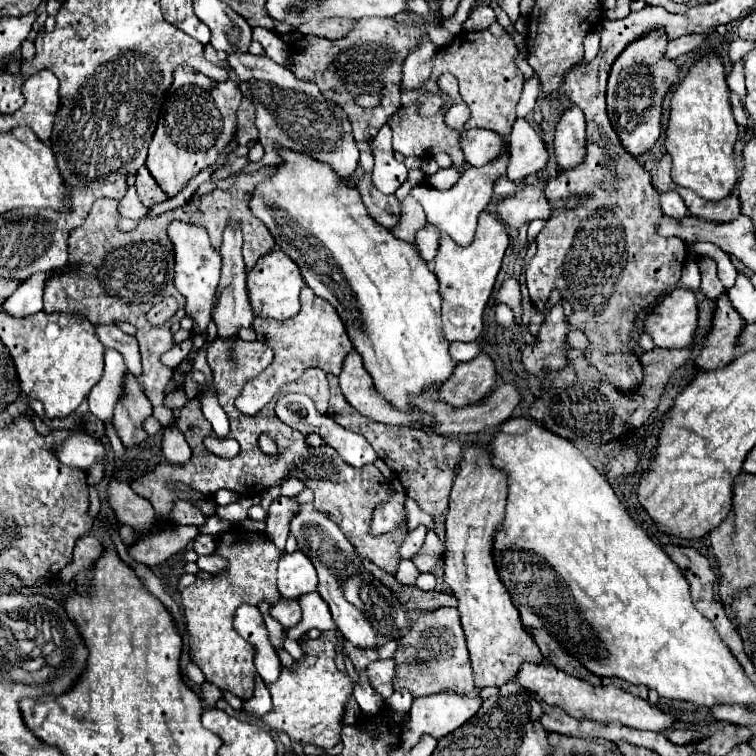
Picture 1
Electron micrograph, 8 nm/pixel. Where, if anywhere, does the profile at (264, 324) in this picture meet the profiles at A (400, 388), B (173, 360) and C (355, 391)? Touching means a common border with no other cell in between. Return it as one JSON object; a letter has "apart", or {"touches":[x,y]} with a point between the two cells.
{"A":{"touches":[336,313]},"B":"apart","C":{"touches":[343,361]}}

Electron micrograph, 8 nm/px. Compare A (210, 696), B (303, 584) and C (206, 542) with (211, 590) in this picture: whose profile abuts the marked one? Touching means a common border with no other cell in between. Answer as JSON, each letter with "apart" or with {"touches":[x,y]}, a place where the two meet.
{"A":{"touches":[214,684]},"B":{"touches":[275,576]},"C":{"touches":[213,544]}}

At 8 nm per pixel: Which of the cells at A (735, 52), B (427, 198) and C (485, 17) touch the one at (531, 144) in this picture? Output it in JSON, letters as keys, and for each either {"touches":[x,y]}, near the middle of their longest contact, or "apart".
{"A":"apart","B":{"touches":[508,163]},"C":"apart"}

